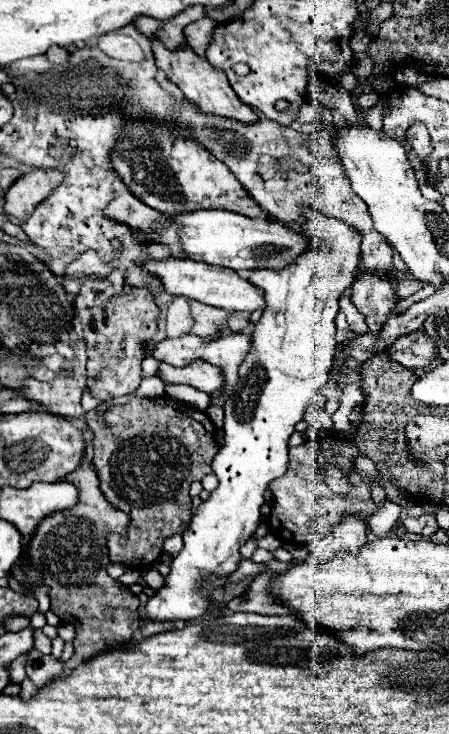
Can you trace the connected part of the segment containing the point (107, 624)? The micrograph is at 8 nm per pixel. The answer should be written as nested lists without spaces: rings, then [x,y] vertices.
[[[86,455],[82,457],[80,467],[64,479],[76,485],[78,503],[42,519],[38,531],[34,533],[34,539],[30,541],[28,559],[44,575],[42,585],[50,587],[50,609],[64,623],[72,623],[76,629],[74,655],[70,657],[70,661],[66,661],[66,669],[70,671],[102,651],[128,643],[140,629],[142,615],[138,597],[106,573],[106,533],[124,531],[124,527],[128,527],[128,515],[112,509],[106,503],[98,487],[96,469]]]

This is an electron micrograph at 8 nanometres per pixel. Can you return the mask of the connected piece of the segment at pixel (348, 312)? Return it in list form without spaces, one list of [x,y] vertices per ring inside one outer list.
[[[342,293],[339,299],[340,311],[346,315],[350,329],[357,334],[365,334],[369,331],[366,326],[365,316],[353,305],[350,298]]]

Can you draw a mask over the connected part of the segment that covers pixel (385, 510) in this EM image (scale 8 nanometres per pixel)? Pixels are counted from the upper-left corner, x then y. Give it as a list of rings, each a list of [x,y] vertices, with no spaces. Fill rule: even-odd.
[[[386,501],[380,509],[376,509],[370,517],[368,517],[368,525],[370,525],[370,531],[378,537],[384,537],[392,531],[392,527],[396,525],[398,517],[400,517],[400,505],[394,505],[390,501]]]

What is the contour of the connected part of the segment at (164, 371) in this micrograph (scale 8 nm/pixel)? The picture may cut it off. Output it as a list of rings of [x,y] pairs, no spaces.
[[[196,359],[186,367],[172,367],[160,363],[156,377],[160,377],[164,383],[190,385],[204,393],[212,393],[214,389],[220,389],[224,385],[224,371],[204,359]]]

